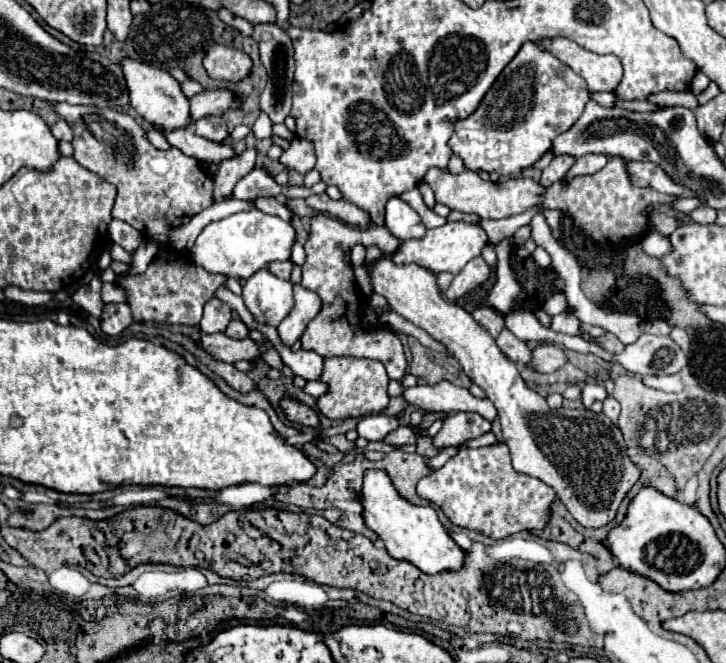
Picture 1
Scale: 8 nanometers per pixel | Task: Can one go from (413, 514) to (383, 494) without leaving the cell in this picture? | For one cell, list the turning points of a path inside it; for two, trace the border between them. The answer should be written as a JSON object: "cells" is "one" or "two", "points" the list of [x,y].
{"cells":"one","points":[[386,518]]}

